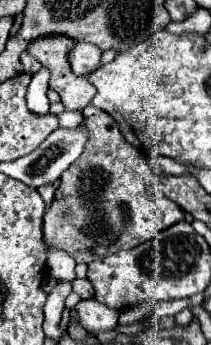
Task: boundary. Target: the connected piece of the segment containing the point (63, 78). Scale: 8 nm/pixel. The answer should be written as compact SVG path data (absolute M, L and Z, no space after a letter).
M50 35L30 41L26 53L36 57L42 63L42 67L50 71L50 89L54 89L60 95L66 109L84 109L96 95L96 87L92 87L92 83L86 77L76 77L72 73L68 61L72 47L74 39L66 35Z

